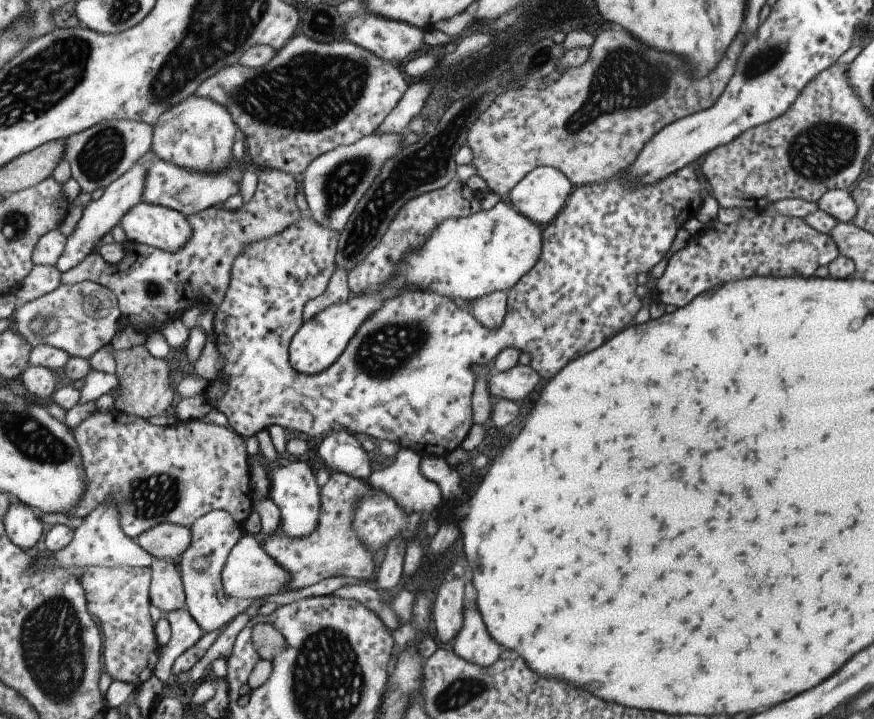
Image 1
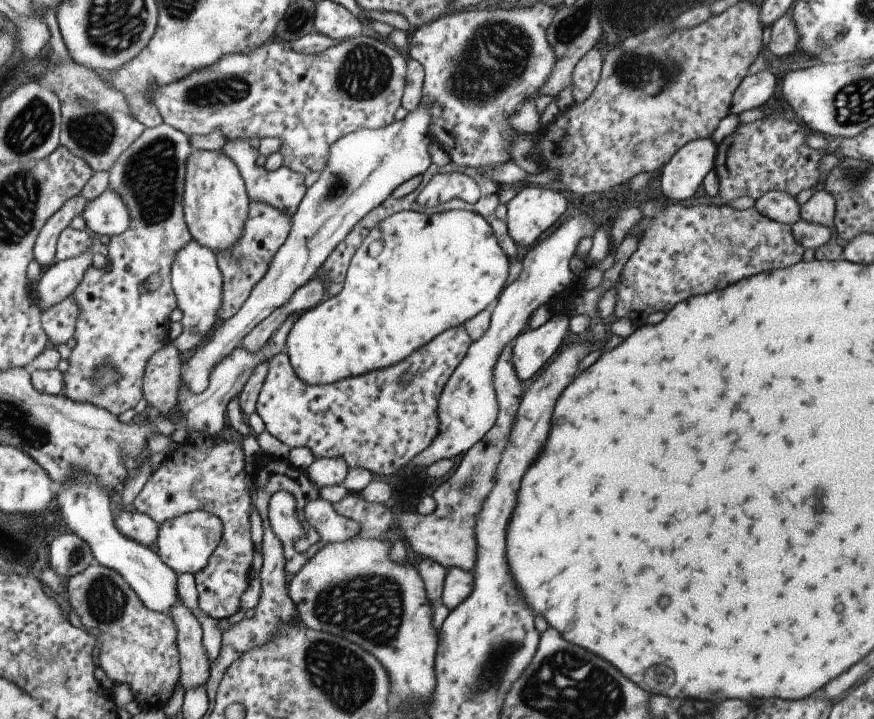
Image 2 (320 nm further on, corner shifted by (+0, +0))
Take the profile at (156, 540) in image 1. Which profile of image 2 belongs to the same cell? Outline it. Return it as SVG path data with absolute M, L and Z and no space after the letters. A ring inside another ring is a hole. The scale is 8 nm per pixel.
M137 510L122 512L116 518L116 527L125 536L151 548L155 548L160 533L160 524L154 518Z

